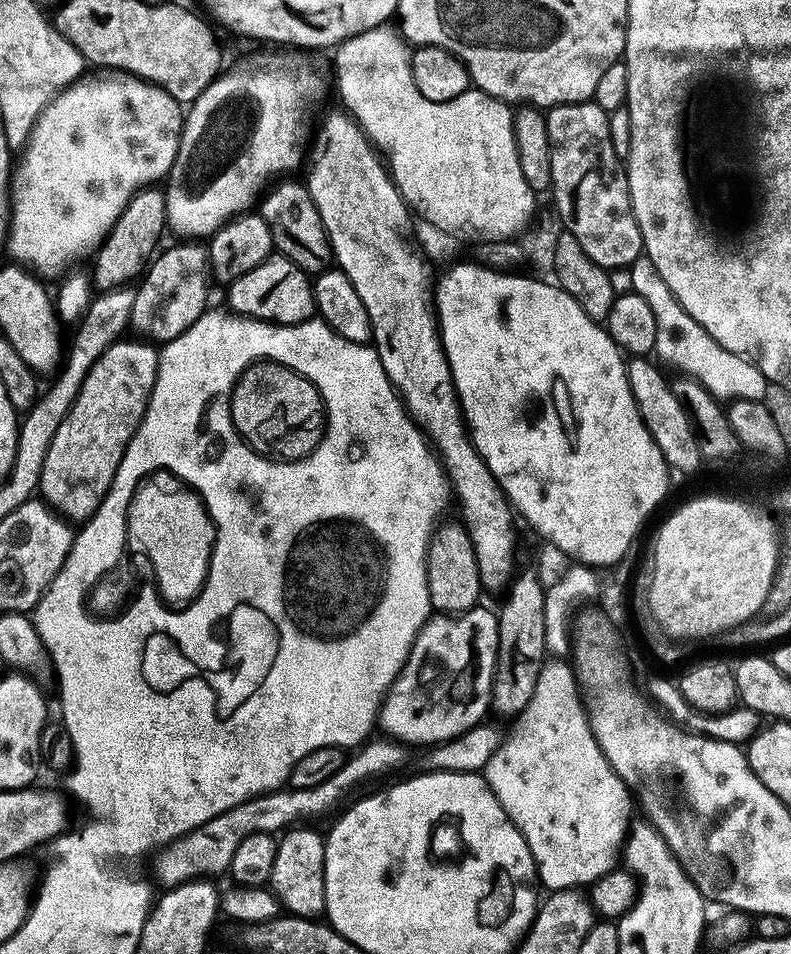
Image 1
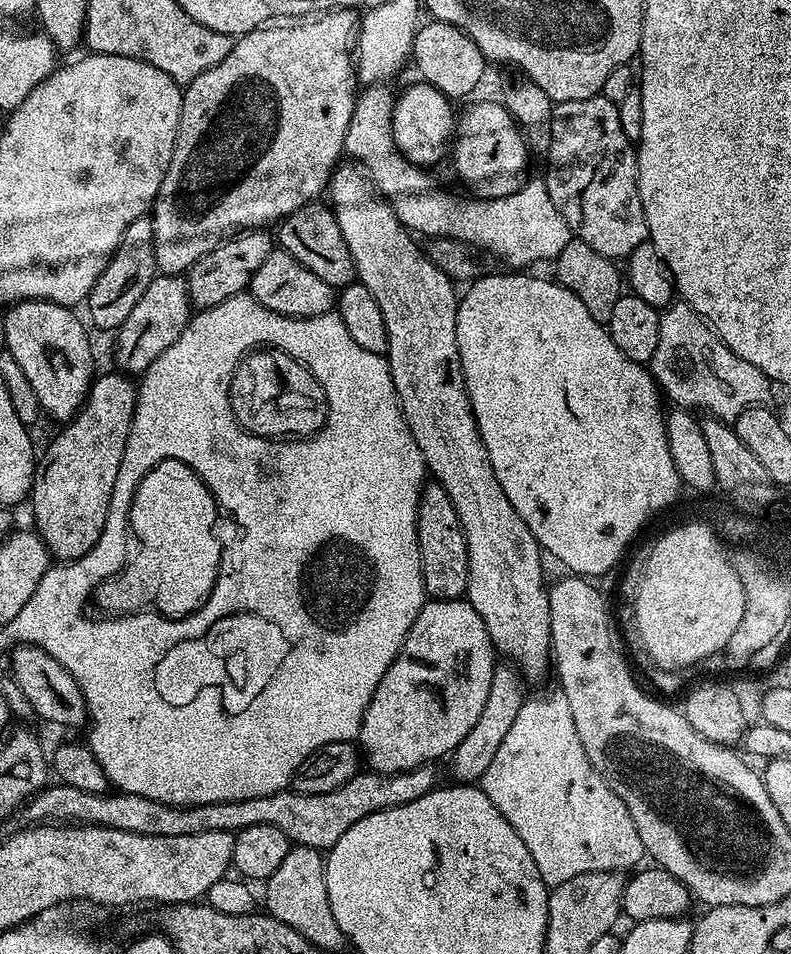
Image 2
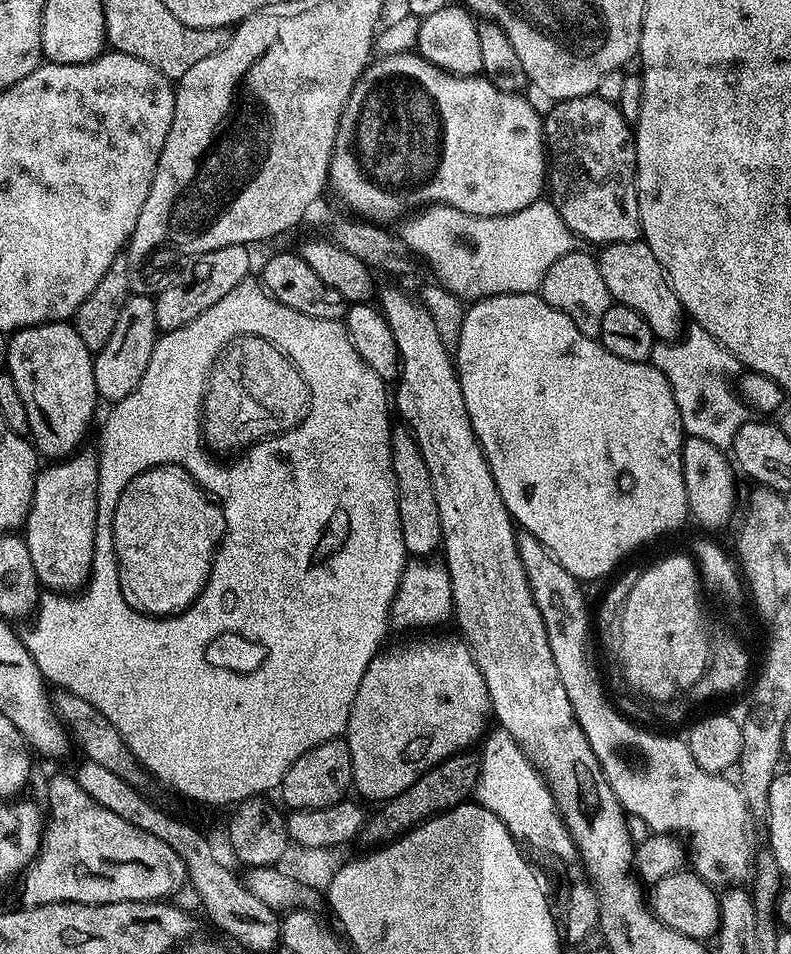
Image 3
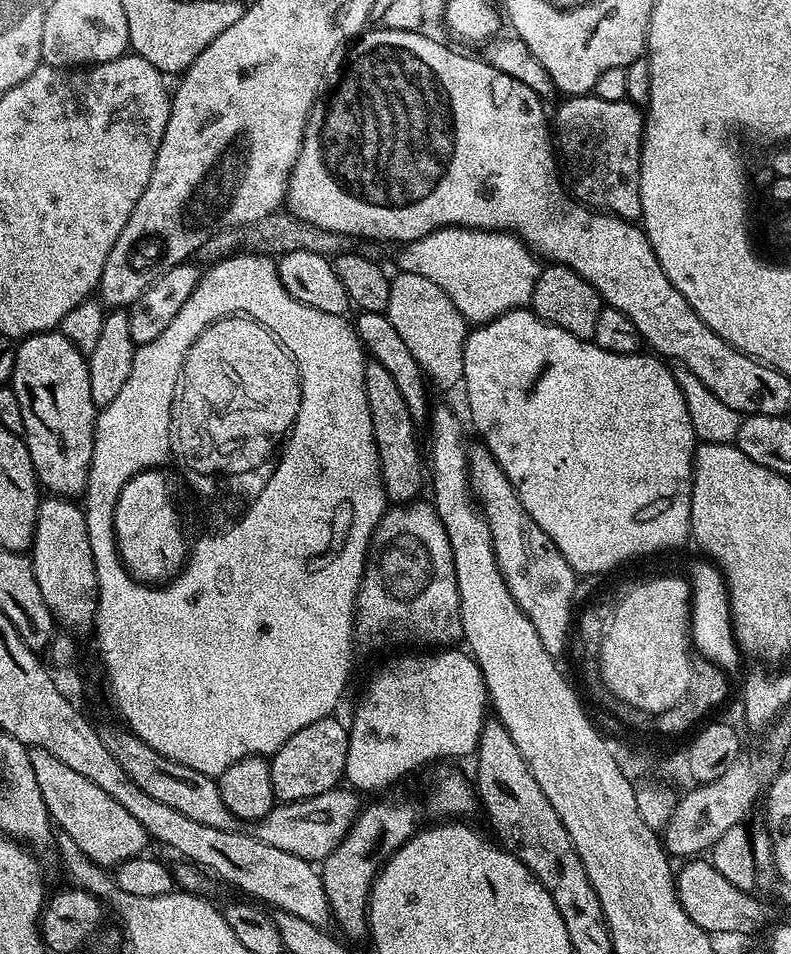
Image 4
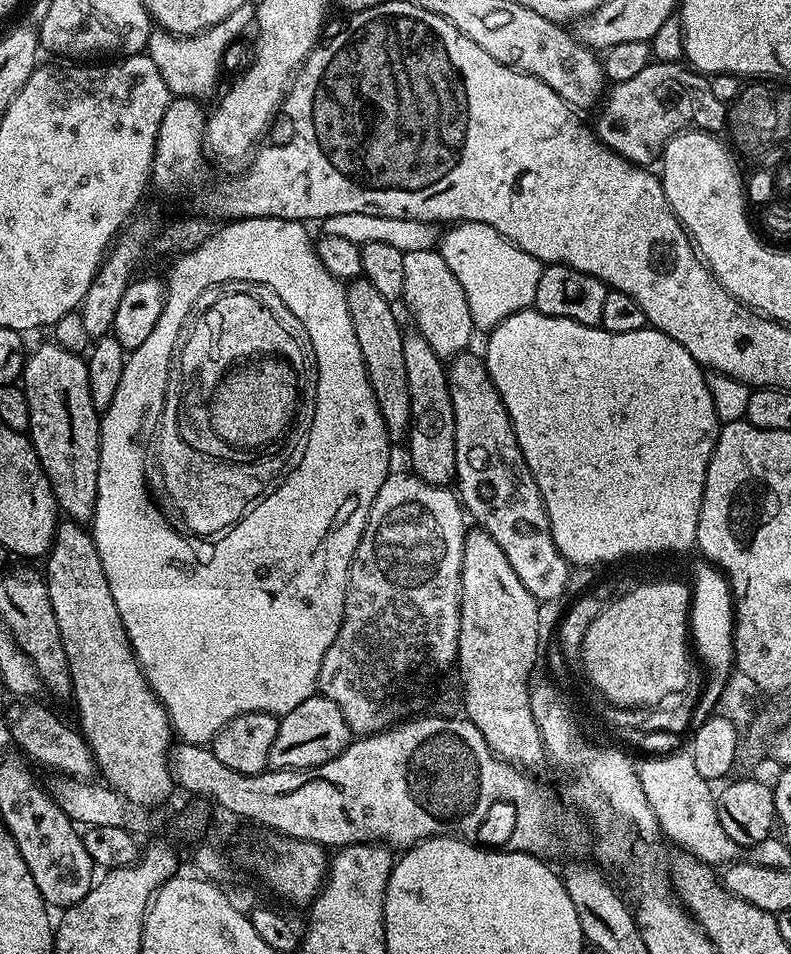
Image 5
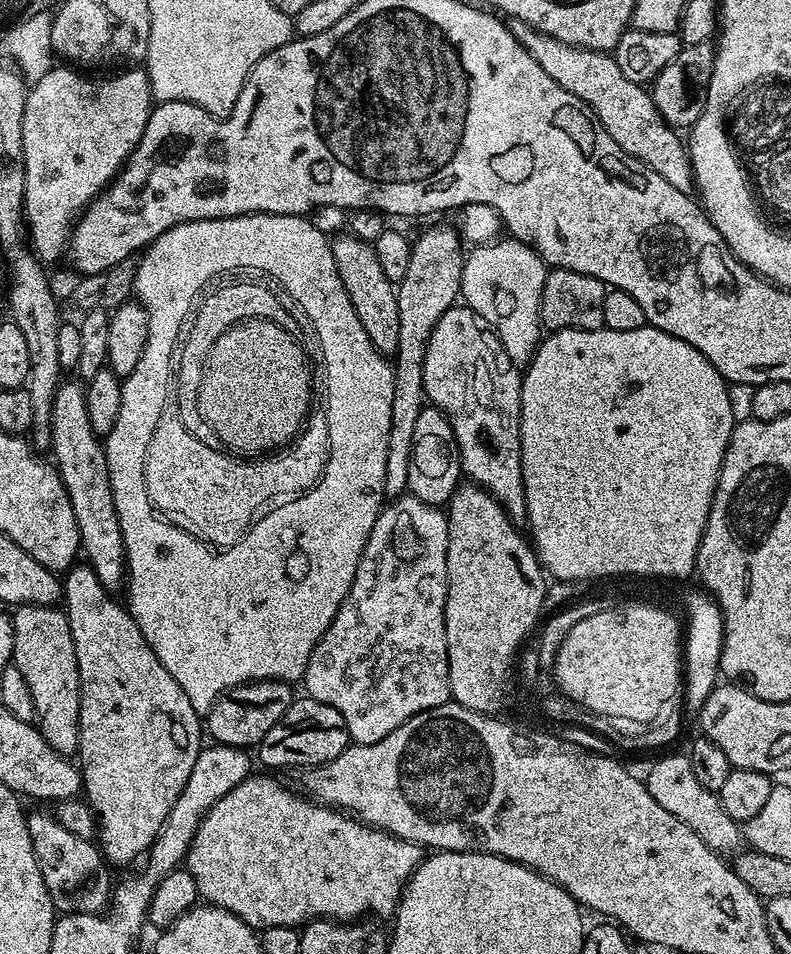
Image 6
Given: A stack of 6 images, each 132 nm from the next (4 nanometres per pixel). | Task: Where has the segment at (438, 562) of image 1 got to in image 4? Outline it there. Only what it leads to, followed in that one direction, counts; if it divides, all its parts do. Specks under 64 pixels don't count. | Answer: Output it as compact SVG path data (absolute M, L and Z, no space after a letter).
M372 362L364 370L364 393L372 415L372 429L376 439L376 453L380 459L380 476L384 479L384 491L389 501L403 506L415 501L420 487L426 484L426 460L420 457L420 440L416 437L417 421L402 398L398 382L379 362Z

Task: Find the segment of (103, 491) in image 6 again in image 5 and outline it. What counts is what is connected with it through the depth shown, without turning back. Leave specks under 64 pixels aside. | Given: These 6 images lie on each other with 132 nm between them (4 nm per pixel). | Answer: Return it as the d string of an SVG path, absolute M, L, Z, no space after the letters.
M55 342L44 344L27 353L22 373L24 397L28 403L27 431L30 433L32 449L40 459L40 468L52 487L61 513L64 512L69 521L88 522L95 514L96 491L98 490L99 436L101 417L90 398L90 382L88 366L83 355L68 352Z

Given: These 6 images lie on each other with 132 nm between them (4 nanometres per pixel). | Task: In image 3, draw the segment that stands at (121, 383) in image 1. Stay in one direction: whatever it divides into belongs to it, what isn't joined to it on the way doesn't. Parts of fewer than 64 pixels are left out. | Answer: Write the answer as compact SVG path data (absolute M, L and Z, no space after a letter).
M85 450L77 451L75 454L61 459L59 462L52 462L49 468L41 467L36 473L36 489L32 495L32 508L28 511L26 521L26 539L28 541L28 549L30 550L30 562L34 562L34 570L36 571L36 579L40 581L45 589L55 590L61 594L72 594L77 590L83 589L87 585L92 574L92 559L96 553L96 493L98 491L98 460L95 455L92 456Z

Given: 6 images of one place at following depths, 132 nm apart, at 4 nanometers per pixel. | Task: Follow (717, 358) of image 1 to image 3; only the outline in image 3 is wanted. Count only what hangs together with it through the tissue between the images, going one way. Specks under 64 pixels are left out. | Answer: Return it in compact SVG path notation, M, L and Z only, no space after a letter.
M692 326L683 333L682 338L653 343L650 357L650 363L670 382L685 433L697 440L710 442L721 450L731 449L738 430L742 430L750 418L749 405L742 399L733 381L731 384L708 358L720 358L725 354L724 345L717 342L706 329Z

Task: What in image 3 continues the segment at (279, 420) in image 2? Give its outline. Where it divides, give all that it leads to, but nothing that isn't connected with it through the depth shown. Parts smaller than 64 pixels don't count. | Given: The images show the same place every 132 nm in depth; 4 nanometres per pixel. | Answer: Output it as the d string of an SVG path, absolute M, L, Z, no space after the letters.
M238 335L228 341L215 357L211 372L212 377L207 377L206 387L202 392L202 436L213 453L236 452L239 448L244 450L265 438L295 429L310 407L304 375L271 340L264 340L260 336Z

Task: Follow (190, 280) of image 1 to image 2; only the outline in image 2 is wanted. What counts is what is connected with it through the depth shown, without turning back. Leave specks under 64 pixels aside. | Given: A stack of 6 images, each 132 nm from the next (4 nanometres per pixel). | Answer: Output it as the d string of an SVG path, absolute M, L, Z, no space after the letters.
M158 274L146 286L146 294L138 298L130 318L119 328L120 341L116 344L116 360L125 373L144 374L147 369L182 334L190 321L190 301L185 277L180 274Z

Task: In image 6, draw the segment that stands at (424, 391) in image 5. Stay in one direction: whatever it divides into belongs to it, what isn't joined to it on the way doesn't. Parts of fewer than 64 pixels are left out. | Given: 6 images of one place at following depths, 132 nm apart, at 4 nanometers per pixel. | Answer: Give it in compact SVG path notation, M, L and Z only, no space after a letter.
M425 406L418 414L418 422L414 422L407 491L422 502L444 506L451 500L461 480L460 451L450 422L440 409Z

